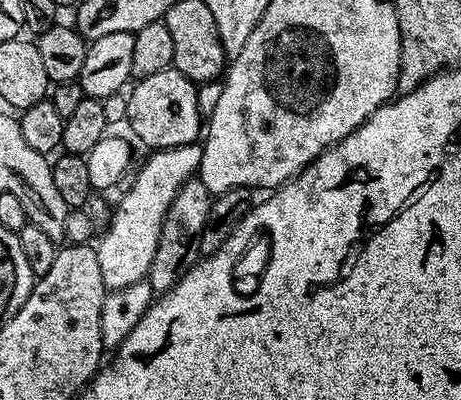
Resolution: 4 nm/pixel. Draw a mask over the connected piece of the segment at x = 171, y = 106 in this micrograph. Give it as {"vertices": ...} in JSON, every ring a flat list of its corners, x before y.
{"vertices":[[176,67,163,69,163,73,151,73,151,77,136,80,132,87,128,92,129,104,125,107,125,115,139,142,146,143,149,149,160,149,182,147,202,138,203,116,197,100,198,84,183,77]]}

